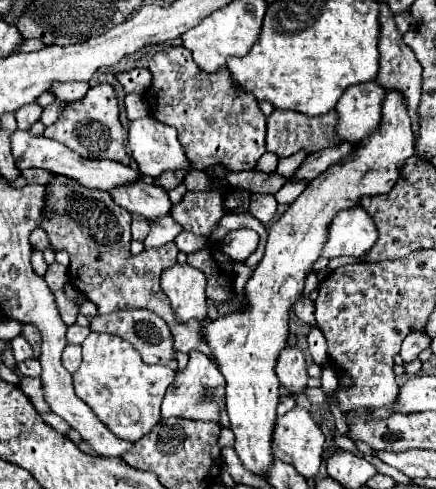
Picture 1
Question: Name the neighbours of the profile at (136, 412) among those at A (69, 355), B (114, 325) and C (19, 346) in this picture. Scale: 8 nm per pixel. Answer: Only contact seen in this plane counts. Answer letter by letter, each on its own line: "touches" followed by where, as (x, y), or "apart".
A: touches (82, 359)
B: touches (135, 349)
C: apart

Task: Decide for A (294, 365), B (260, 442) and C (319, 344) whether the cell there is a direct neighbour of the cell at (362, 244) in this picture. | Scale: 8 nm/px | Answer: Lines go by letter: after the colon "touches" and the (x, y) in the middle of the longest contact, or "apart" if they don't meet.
A: apart
B: touches (329, 225)
C: apart

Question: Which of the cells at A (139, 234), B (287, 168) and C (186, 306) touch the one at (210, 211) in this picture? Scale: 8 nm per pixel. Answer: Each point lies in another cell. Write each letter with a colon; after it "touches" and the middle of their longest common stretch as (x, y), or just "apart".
A: apart
B: apart
C: apart

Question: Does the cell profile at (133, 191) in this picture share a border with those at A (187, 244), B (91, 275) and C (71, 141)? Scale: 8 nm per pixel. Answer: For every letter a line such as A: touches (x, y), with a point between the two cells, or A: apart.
A: apart
B: touches (119, 205)
C: apart

